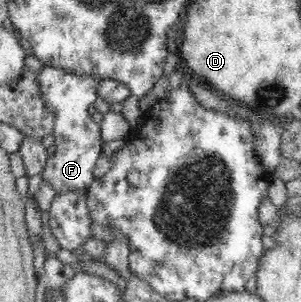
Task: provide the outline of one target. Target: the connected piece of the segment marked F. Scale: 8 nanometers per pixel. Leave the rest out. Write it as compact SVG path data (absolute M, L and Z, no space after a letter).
M55 67L41 69L37 79L46 108L53 111L53 136L56 146L54 156L49 157L45 170L41 172L42 182L51 185L55 194L62 194L63 191L85 192L95 180L93 170L103 148L101 125L91 117L95 100L99 98L97 84L101 79L77 75Z

